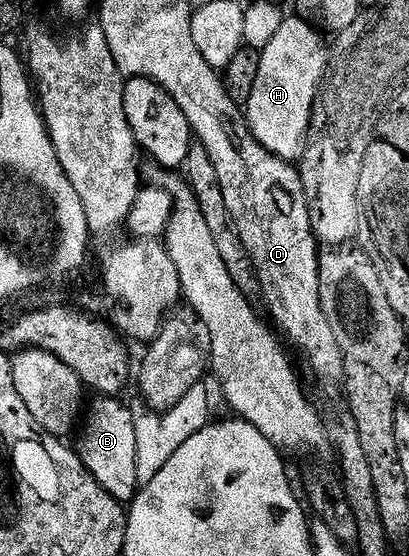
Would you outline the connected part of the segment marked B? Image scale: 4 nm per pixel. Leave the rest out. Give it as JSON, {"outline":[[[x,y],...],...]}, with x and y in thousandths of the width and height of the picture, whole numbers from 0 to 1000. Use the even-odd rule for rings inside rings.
{"outline":[[[242,712],[240,721],[218,723],[215,734],[205,743],[205,763],[198,766],[200,788],[186,799],[186,813],[196,827],[205,833],[205,840],[225,854],[225,862],[235,862],[235,869],[244,869],[244,876],[254,876],[254,883],[264,890],[274,890],[274,897],[301,905],[325,901],[328,892],[337,887],[342,867],[337,862],[337,835],[333,833],[333,748],[330,737],[318,737],[313,730],[289,714]]]}

